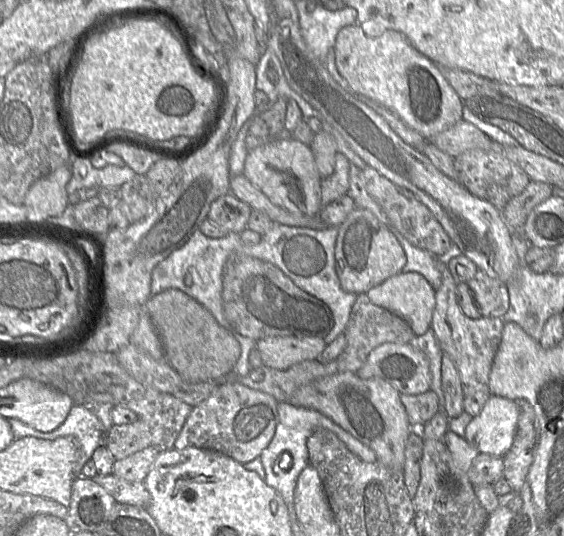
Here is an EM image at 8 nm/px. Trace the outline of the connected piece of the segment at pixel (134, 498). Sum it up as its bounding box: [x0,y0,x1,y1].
[93,474,150,508]

